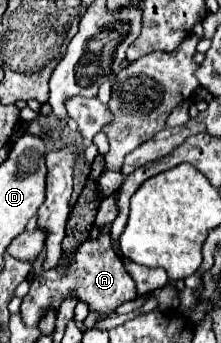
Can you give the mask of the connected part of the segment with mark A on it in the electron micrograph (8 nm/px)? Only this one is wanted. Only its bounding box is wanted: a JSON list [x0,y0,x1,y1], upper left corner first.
[21,233,137,327]

